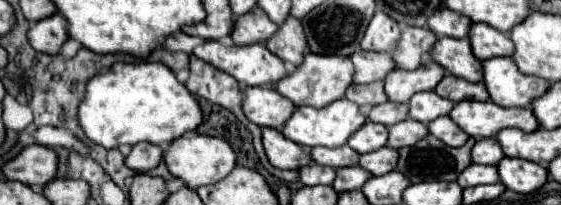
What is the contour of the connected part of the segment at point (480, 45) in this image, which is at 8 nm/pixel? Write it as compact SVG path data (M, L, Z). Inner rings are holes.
M471 24L469 40L473 56L479 60L513 54L513 42L509 40L509 36L487 24Z

